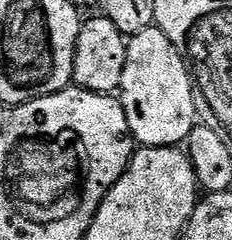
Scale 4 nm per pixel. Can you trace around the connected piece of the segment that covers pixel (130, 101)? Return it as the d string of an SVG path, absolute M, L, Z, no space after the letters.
M153 24L150 28L146 28L142 32L131 35L128 38L128 51L126 52L126 68L122 68L122 84L118 91L118 101L120 107L126 112L126 120L130 124L130 132L133 139L141 147L146 146L175 146L179 147L181 144L187 143L190 132L198 124L198 118L196 118L196 102L198 106L198 94L194 89L194 74L190 69L189 63L186 61L184 55L178 52L178 48L174 48L174 44L170 44L170 40L163 34L156 25Z

